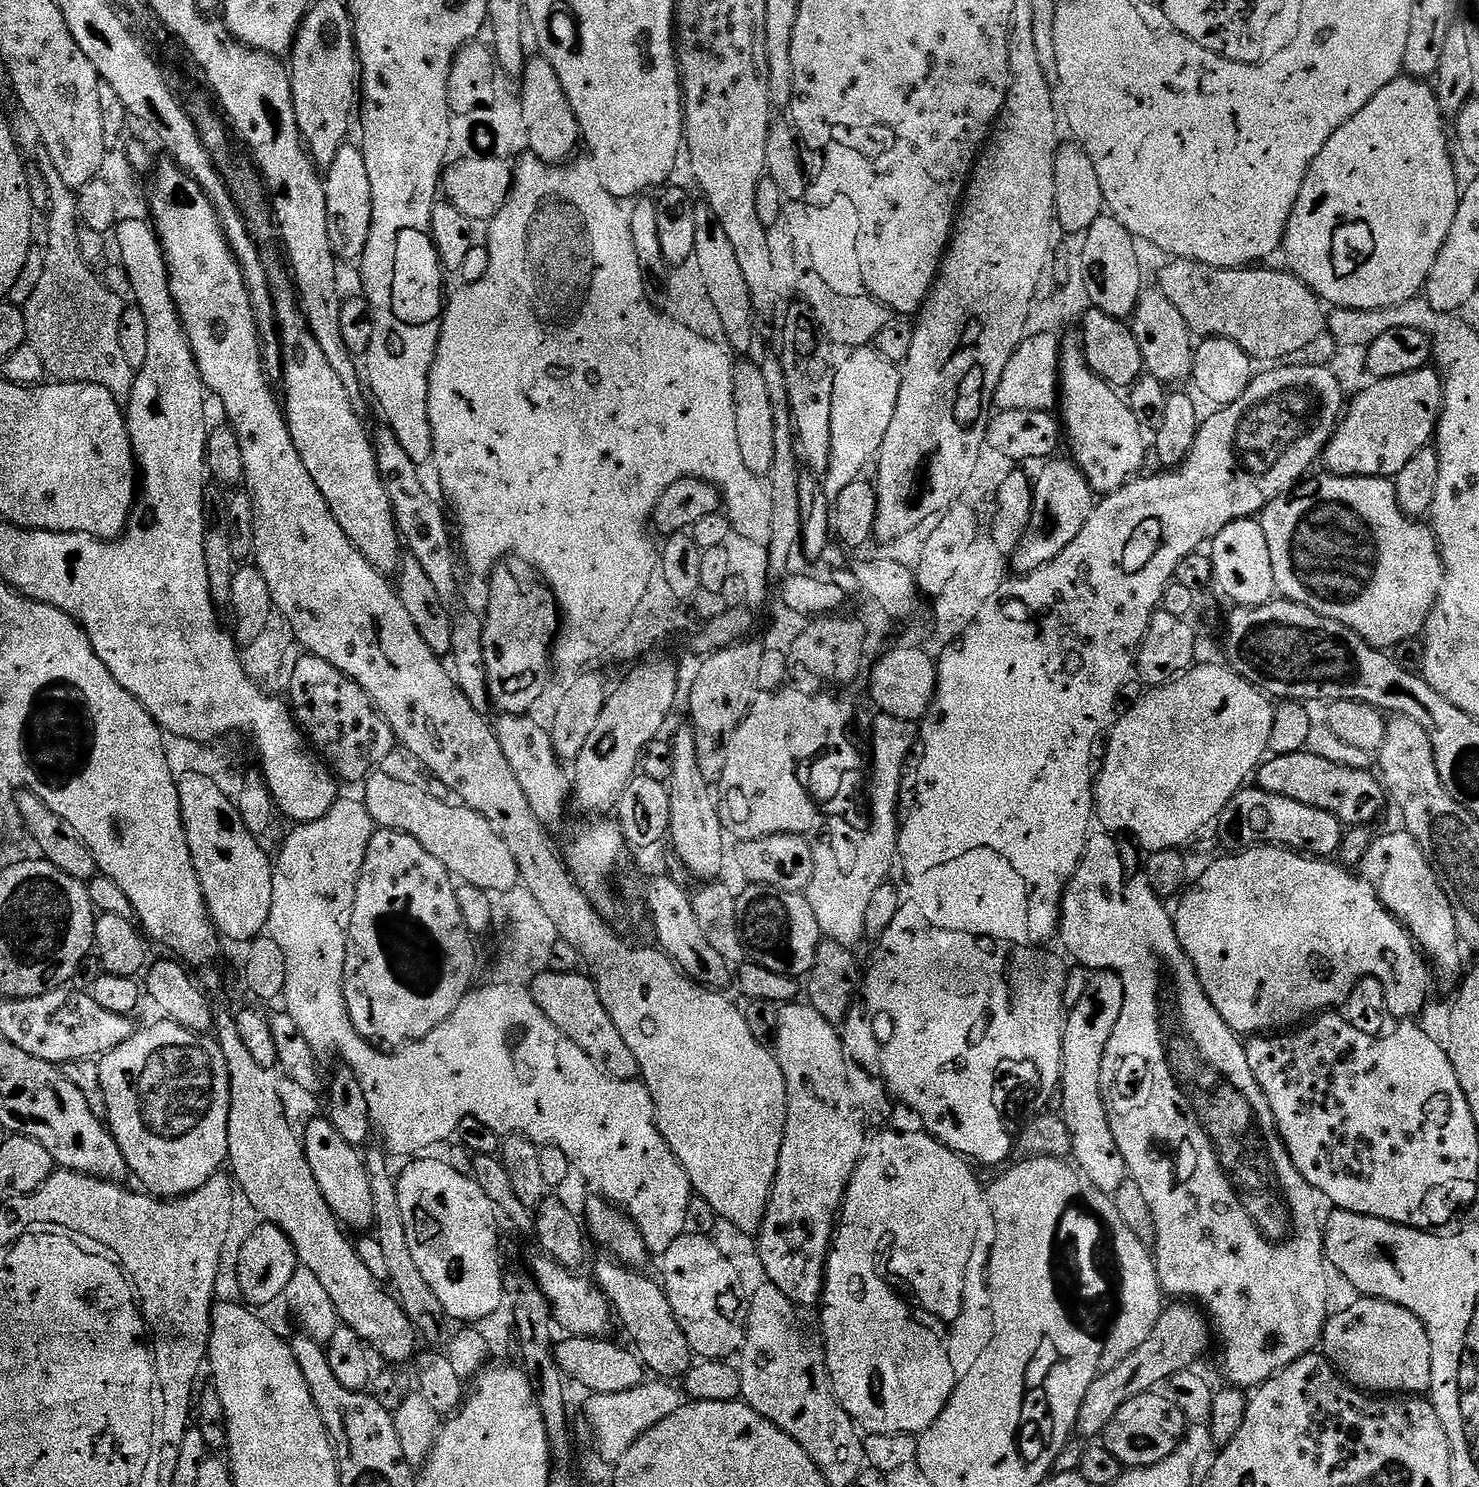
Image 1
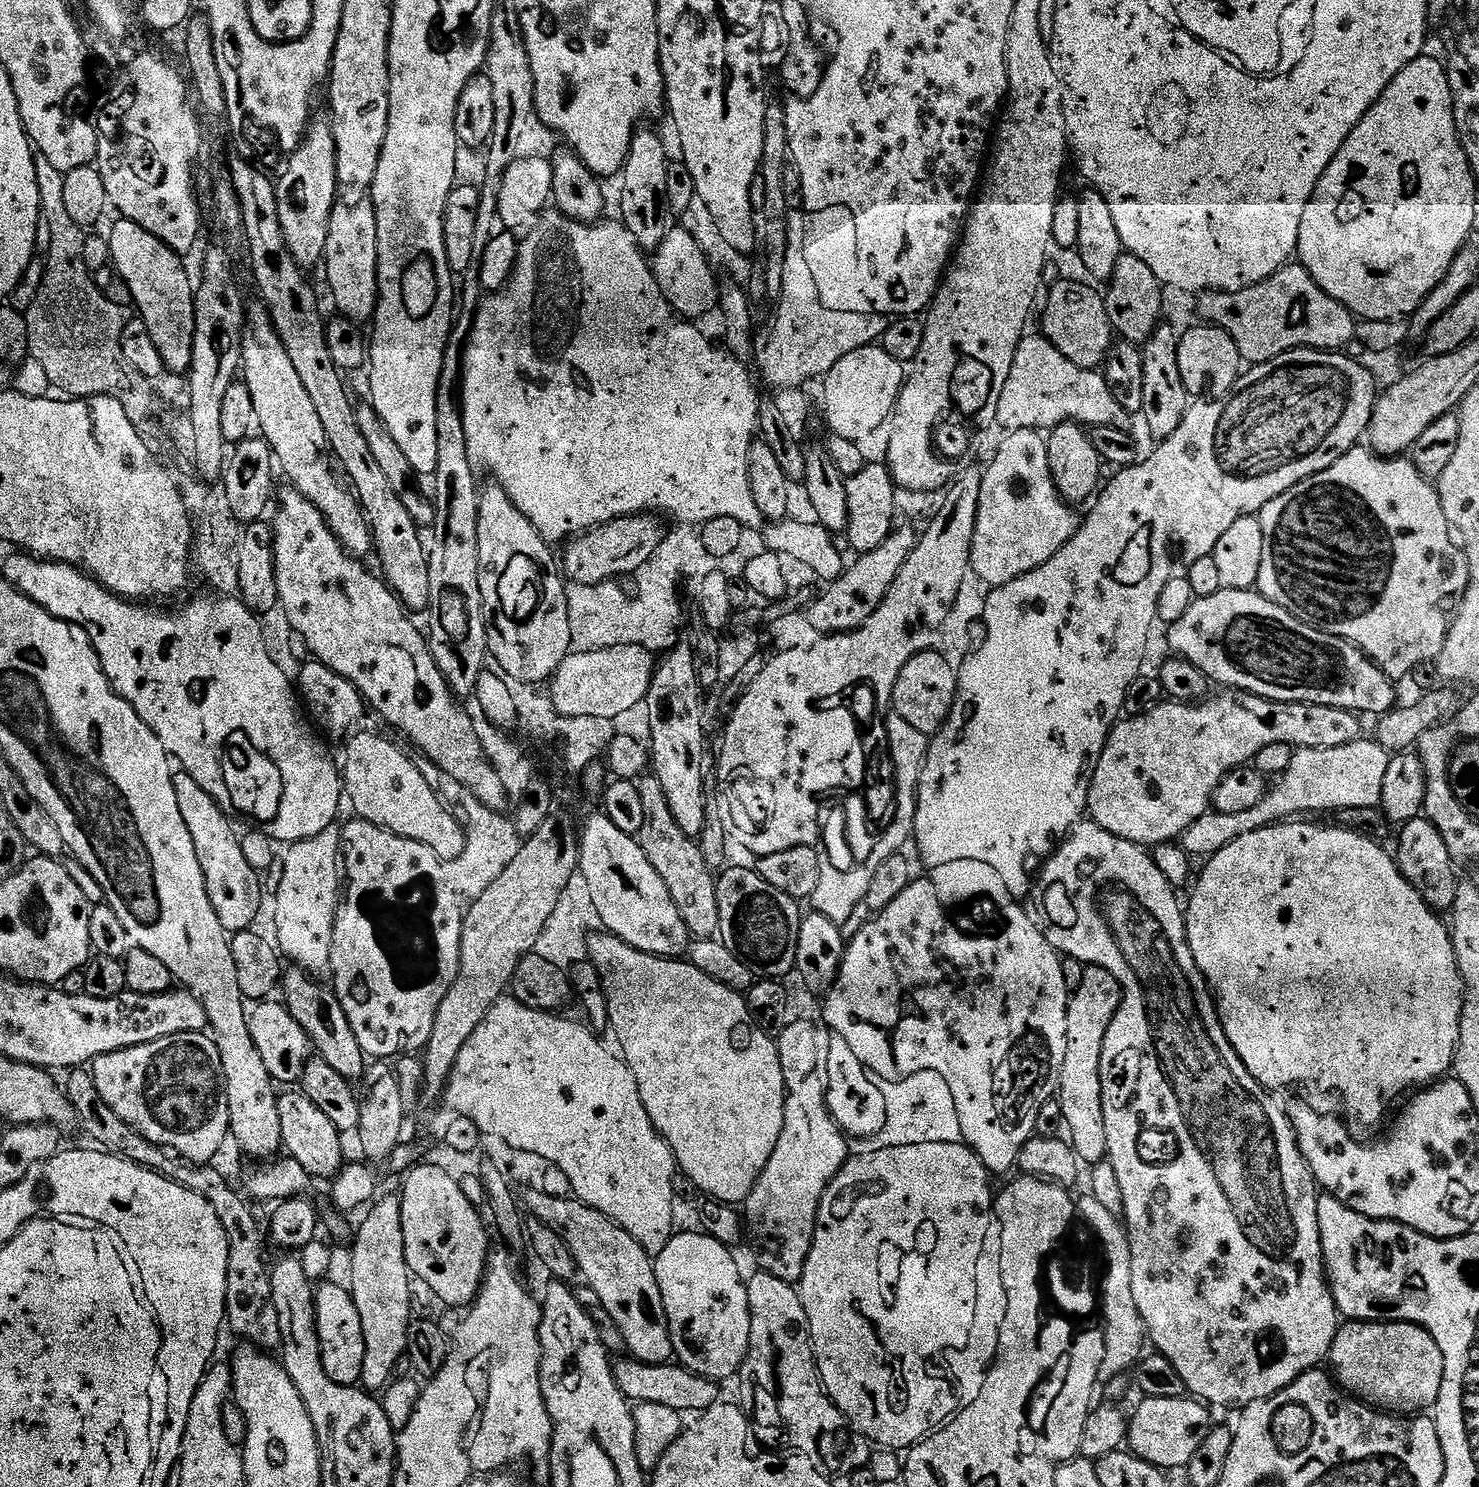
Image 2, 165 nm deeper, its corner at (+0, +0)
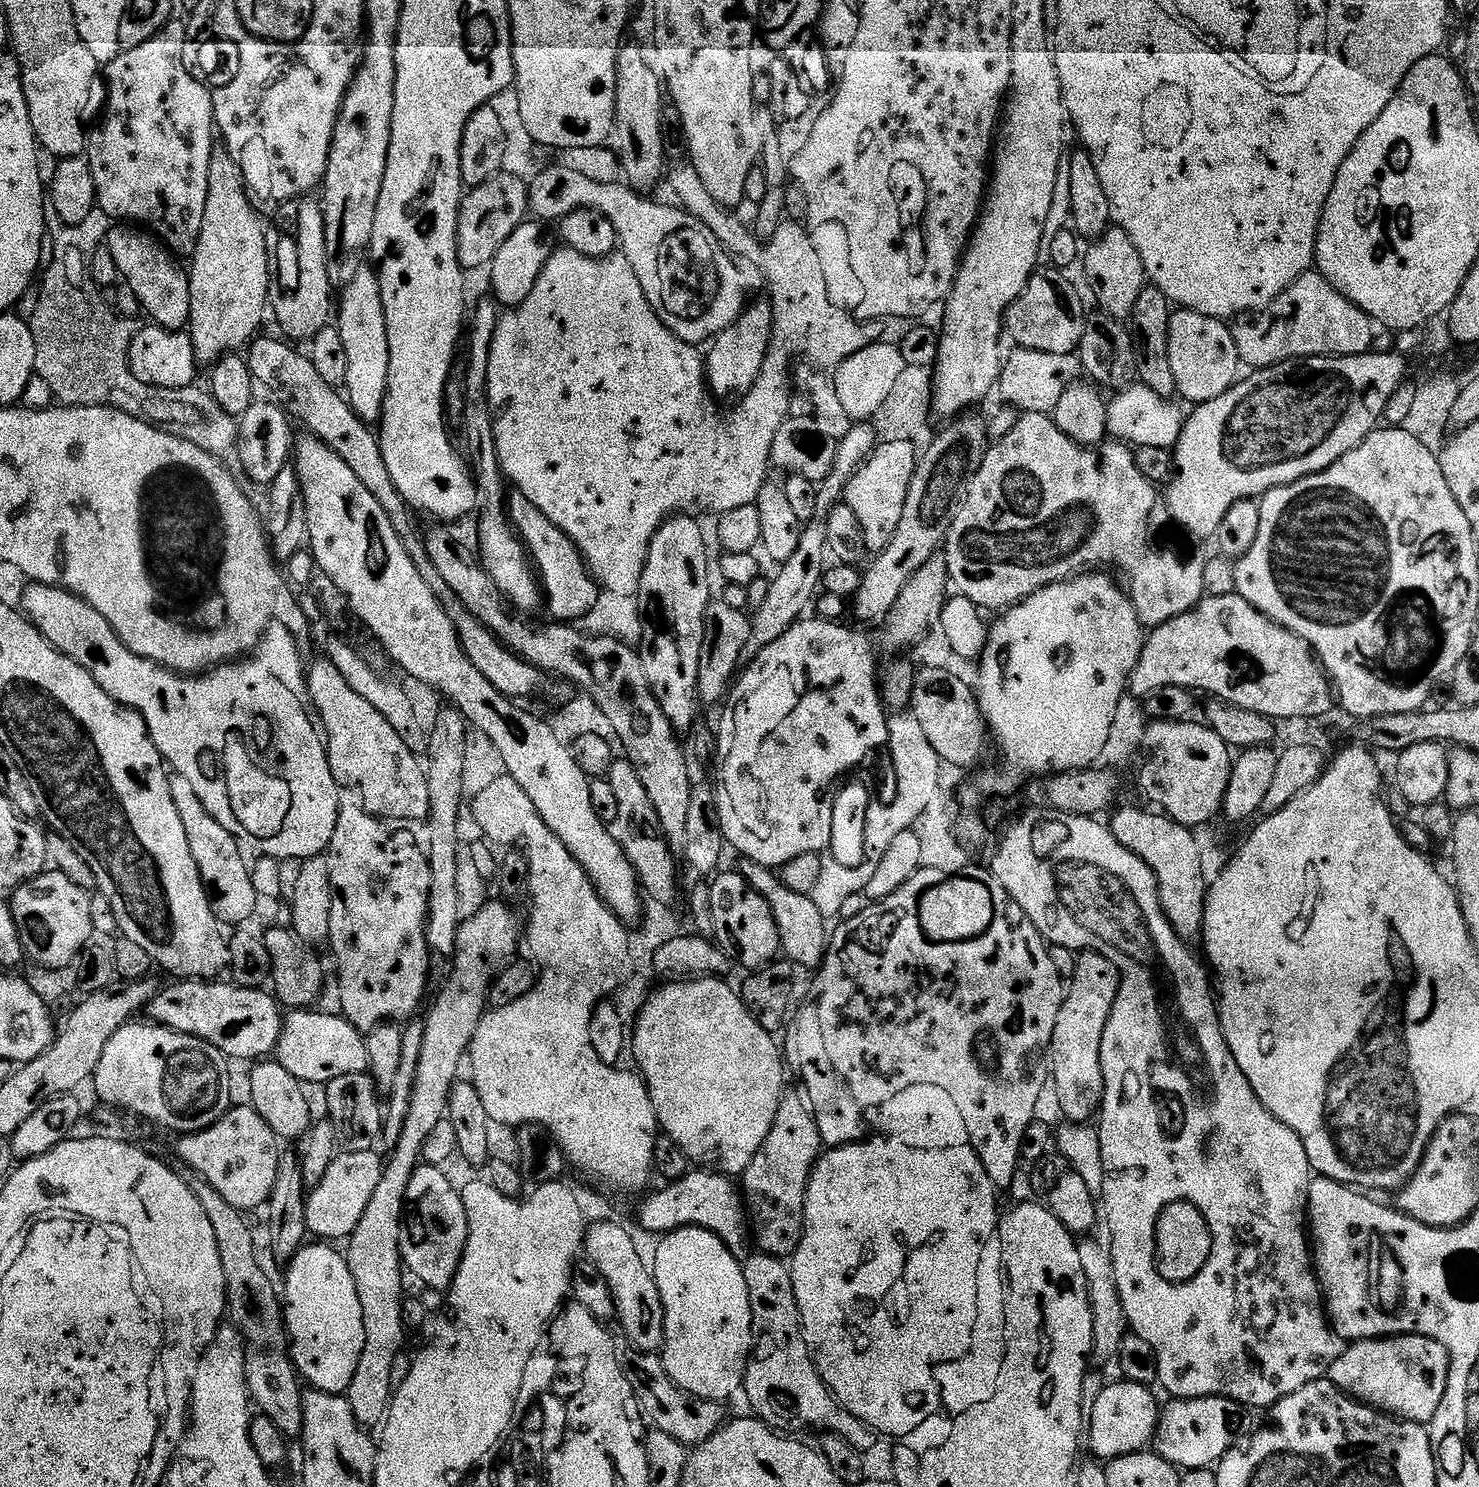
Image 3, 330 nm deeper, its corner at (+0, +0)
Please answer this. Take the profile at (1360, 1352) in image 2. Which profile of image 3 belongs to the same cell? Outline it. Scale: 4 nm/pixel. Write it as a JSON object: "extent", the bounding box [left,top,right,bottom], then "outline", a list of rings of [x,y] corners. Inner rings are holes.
{"extent":[1327,1336,1448,1425],"outline":[[[1390,1336],[1349,1343],[1337,1356],[1327,1379],[1340,1391],[1393,1418],[1431,1425],[1448,1389],[1448,1352],[1425,1336]]]}

